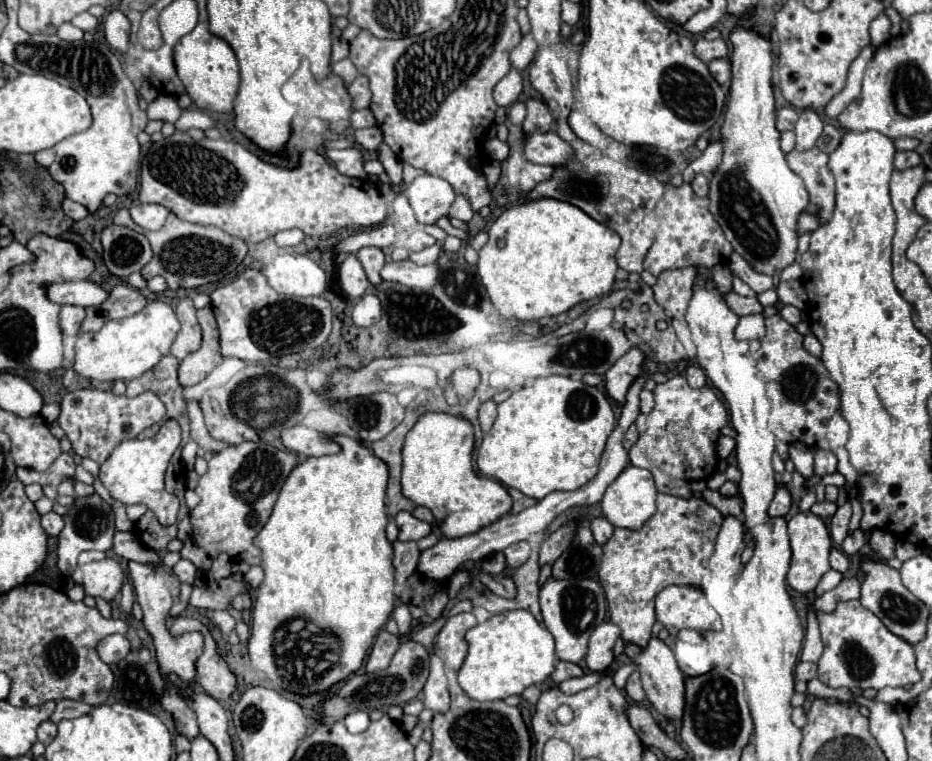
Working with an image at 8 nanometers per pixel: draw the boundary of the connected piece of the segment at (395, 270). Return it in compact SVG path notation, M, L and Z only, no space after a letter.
M410 260L404 262L388 262L382 270L380 276L384 282L398 282L404 284L408 288L432 288L438 280L438 266L430 264L430 266L418 266Z

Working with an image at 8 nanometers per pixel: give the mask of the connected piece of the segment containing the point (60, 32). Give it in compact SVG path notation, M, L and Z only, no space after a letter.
M62 24L62 26L58 28L56 34L61 40L66 42L75 42L82 40L84 37L84 32L82 30L78 30L78 28L74 28L72 24Z

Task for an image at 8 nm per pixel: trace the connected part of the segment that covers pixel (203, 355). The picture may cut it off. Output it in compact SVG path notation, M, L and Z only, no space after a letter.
M200 308L198 322L202 326L202 346L180 362L178 380L182 386L198 384L200 380L206 378L206 374L210 374L222 362L220 344L218 344L218 328L216 328L212 310Z

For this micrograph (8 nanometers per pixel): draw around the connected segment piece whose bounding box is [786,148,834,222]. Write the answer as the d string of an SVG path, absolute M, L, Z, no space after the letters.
M818 148L798 152L792 150L788 156L790 170L796 172L810 192L810 202L818 208L822 222L828 222L834 210L834 176L828 168L828 154Z

